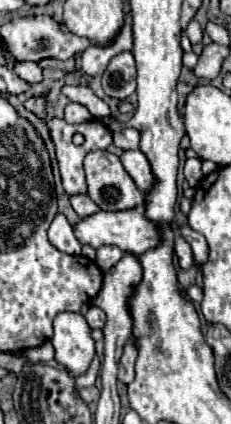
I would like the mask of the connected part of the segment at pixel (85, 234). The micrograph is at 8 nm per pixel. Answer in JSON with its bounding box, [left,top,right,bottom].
[73,202,161,256]

